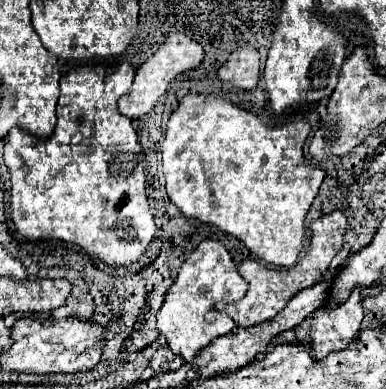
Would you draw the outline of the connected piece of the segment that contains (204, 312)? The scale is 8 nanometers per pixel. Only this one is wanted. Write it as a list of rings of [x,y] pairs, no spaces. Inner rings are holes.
[[[202,240],[190,258],[182,264],[174,284],[164,296],[164,304],[156,314],[158,332],[166,336],[166,342],[174,354],[180,354],[186,362],[206,348],[214,338],[230,334],[236,324],[226,314],[214,310],[216,302],[234,302],[246,294],[248,282],[240,276],[230,252],[218,240]]]

